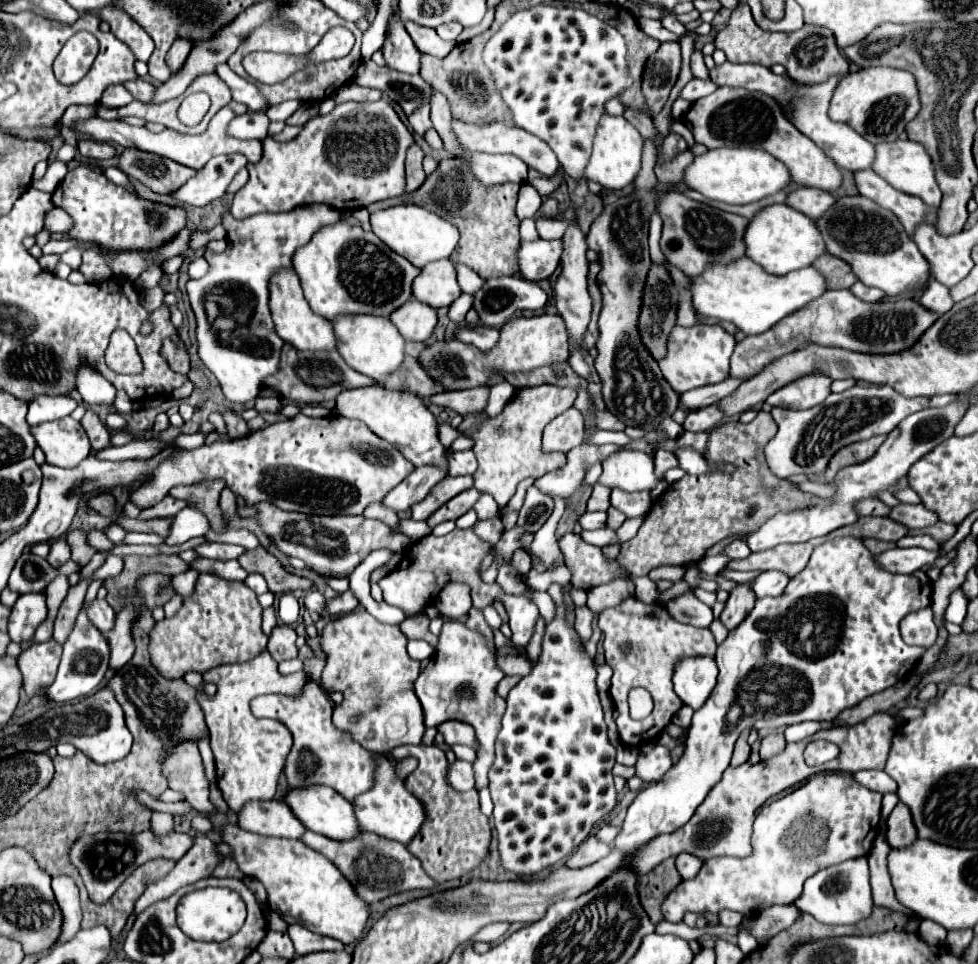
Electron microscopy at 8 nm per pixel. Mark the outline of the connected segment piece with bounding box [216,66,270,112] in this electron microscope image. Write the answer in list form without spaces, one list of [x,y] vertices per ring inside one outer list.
[[[218,66],[216,68],[216,74],[222,76],[222,80],[232,90],[232,100],[246,104],[248,110],[252,110],[252,112],[256,112],[256,110],[268,110],[270,108],[268,100],[264,100],[264,94],[258,88],[258,84],[240,78],[228,66]]]

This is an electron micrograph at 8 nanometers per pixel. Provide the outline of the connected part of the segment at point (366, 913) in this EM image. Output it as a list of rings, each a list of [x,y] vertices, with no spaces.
[[[226,826],[222,838],[234,848],[240,870],[264,884],[268,904],[286,920],[302,922],[308,930],[336,938],[342,944],[358,944],[370,918],[370,904],[360,898],[348,878],[326,856],[320,856],[300,840],[264,838],[238,826]]]

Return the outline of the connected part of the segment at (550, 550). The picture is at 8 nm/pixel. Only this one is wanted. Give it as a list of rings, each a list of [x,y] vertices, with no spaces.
[[[554,498],[554,502],[556,502],[556,508],[554,508],[552,516],[534,534],[534,542],[530,544],[530,552],[544,562],[546,570],[550,570],[556,562],[562,562],[562,554],[560,554],[558,540],[556,540],[556,526],[558,526],[564,510],[566,510],[566,502],[560,498]]]

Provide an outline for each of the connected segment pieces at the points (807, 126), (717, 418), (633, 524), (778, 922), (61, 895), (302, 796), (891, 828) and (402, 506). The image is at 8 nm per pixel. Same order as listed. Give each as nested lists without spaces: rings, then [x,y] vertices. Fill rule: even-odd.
[[[832,76],[832,78],[828,78],[826,82],[818,84],[818,86],[800,86],[800,84],[796,84],[796,90],[800,90],[800,92],[798,92],[798,98],[796,98],[794,108],[792,108],[792,124],[802,134],[806,134],[810,140],[814,140],[840,168],[846,168],[846,170],[852,170],[852,172],[872,168],[872,160],[876,158],[876,148],[868,140],[864,140],[864,136],[854,132],[848,124],[832,122],[826,114],[832,92],[834,92],[834,86],[836,86],[838,80],[840,80],[838,76]]]
[[[712,404],[712,406],[704,406],[700,410],[690,412],[682,428],[684,432],[702,432],[702,430],[716,428],[724,420],[726,420],[726,412],[718,404]]]
[[[638,516],[638,518],[626,518],[626,522],[616,530],[616,534],[618,534],[618,538],[620,538],[620,542],[626,542],[626,540],[630,540],[632,536],[636,536],[636,532],[638,532],[638,528],[642,526],[642,522],[644,522],[644,518],[646,516]]]
[[[782,904],[782,906],[770,906],[770,908],[762,910],[762,912],[754,918],[752,934],[756,936],[756,940],[758,940],[760,936],[764,938],[766,932],[778,934],[780,930],[788,928],[788,926],[798,918],[798,914],[800,914],[800,912],[798,912],[792,904],[790,904],[790,906],[786,906],[786,904]]]
[[[68,876],[52,878],[52,890],[54,890],[56,902],[60,906],[60,912],[64,916],[60,940],[56,940],[56,946],[60,946],[60,944],[68,942],[80,930],[80,920],[82,920],[80,902],[78,902],[80,896],[78,896],[78,888],[76,888],[74,880]]]
[[[310,786],[310,788],[290,790],[286,796],[286,804],[292,808],[296,818],[300,818],[300,822],[308,830],[328,836],[332,840],[352,840],[352,838],[360,836],[360,832],[364,832],[364,828],[360,828],[360,824],[356,820],[354,804],[350,800],[344,800],[344,796],[340,796],[338,792],[332,792],[332,788]]]
[[[896,804],[896,808],[892,810],[890,818],[888,818],[888,832],[886,832],[886,840],[892,848],[902,850],[914,844],[916,840],[916,828],[912,824],[912,816],[908,812],[906,804]]]
[[[422,466],[416,468],[404,482],[400,482],[396,488],[392,488],[388,492],[388,496],[382,500],[382,504],[386,508],[392,508],[394,512],[404,512],[408,510],[412,504],[422,502],[428,492],[446,476],[446,472],[442,472],[436,466]]]

